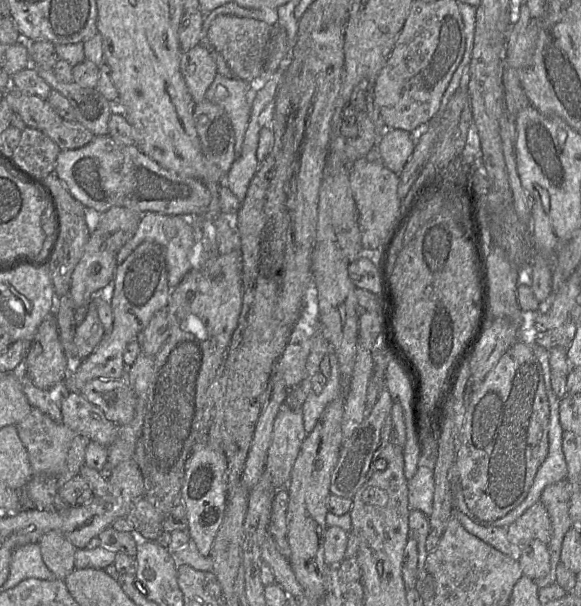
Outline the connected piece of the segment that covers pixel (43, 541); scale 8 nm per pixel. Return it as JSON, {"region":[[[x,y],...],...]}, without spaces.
{"region":[[[49,531],[38,541],[44,564],[55,579],[63,580],[74,570],[75,546],[61,533]]]}

